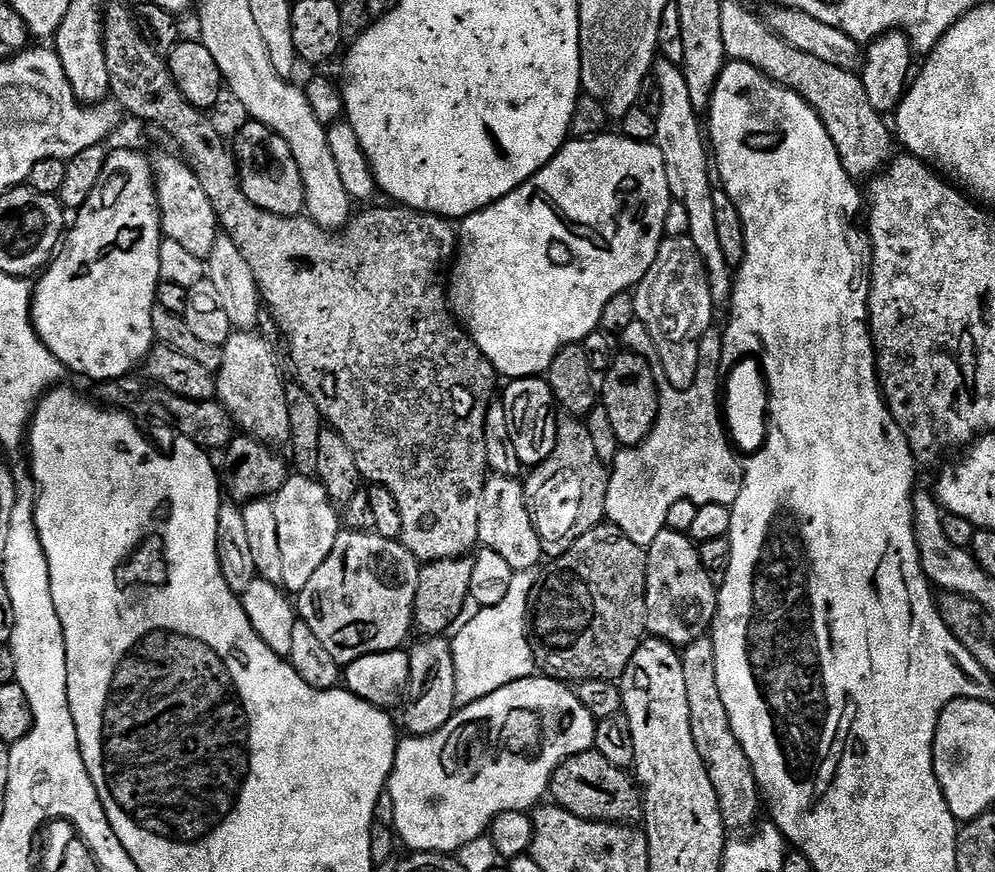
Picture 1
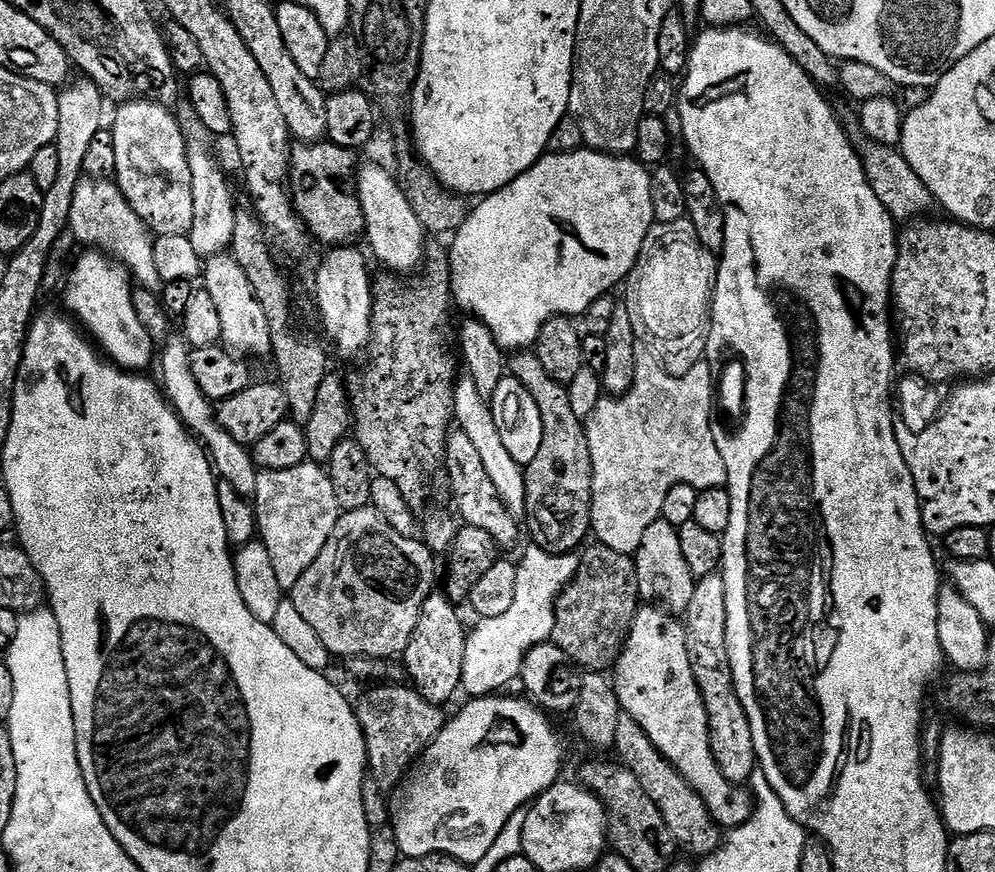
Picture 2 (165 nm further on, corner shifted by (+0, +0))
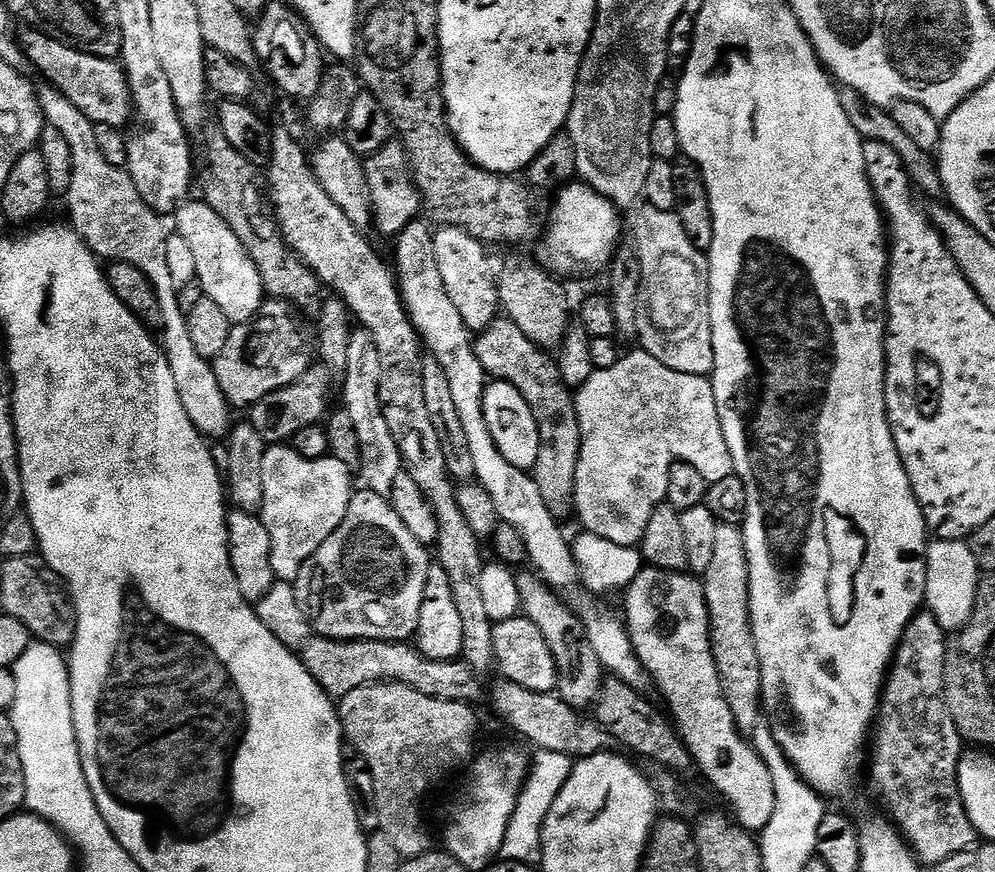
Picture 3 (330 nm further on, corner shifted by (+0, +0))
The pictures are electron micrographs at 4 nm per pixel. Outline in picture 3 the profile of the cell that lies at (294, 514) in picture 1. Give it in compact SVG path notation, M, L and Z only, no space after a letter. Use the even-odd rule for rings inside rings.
M272 446L262 458L262 506L258 513L270 534L270 566L277 581L294 582L302 566L342 526L354 495L350 470L331 458L302 458L291 446Z

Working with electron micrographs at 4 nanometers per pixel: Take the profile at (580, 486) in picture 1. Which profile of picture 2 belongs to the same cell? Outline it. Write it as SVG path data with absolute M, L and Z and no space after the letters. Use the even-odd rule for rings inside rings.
M520 350L513 356L511 379L530 390L530 398L538 402L542 414L542 446L524 473L528 528L536 539L535 547L553 554L572 554L592 527L592 459L586 424L574 415L567 387L546 374L546 366L538 362L535 351Z

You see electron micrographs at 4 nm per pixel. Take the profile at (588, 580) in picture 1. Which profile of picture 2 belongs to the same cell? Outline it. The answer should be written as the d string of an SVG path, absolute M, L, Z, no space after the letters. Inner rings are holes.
M601 544L593 545L581 553L575 578L556 600L551 643L581 669L604 672L619 659L640 607L640 595L635 559Z

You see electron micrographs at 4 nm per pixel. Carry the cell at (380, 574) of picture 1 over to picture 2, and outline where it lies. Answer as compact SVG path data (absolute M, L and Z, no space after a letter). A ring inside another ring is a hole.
M371 506L344 512L314 566L310 566L291 588L290 599L298 606L298 614L314 626L314 634L322 638L322 646L326 646L333 657L368 657L388 662L391 656L399 657L404 653L414 634L414 626L418 626L422 602L434 591L436 560L423 539L398 534L398 530Z

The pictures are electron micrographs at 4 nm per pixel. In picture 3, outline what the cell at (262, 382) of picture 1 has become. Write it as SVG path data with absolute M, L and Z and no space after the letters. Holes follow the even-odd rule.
M185 202L176 209L175 231L183 240L190 242L190 250L194 252L194 266L196 267L196 280L203 295L207 299L218 302L222 310L226 310L233 325L247 324L249 320L256 319L260 307L266 303L264 283L256 263L250 258L247 249L222 222L222 218L212 207L203 202Z

